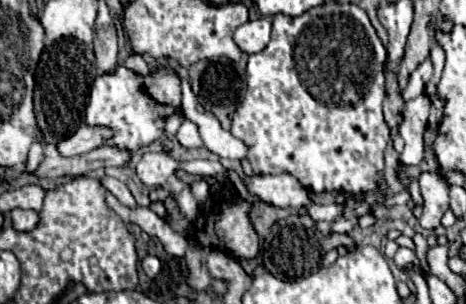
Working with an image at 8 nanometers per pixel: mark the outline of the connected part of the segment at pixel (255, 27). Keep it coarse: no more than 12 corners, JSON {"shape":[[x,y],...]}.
{"shape":[[262,16],[238,26],[234,42],[256,54],[268,46],[272,22]]}

